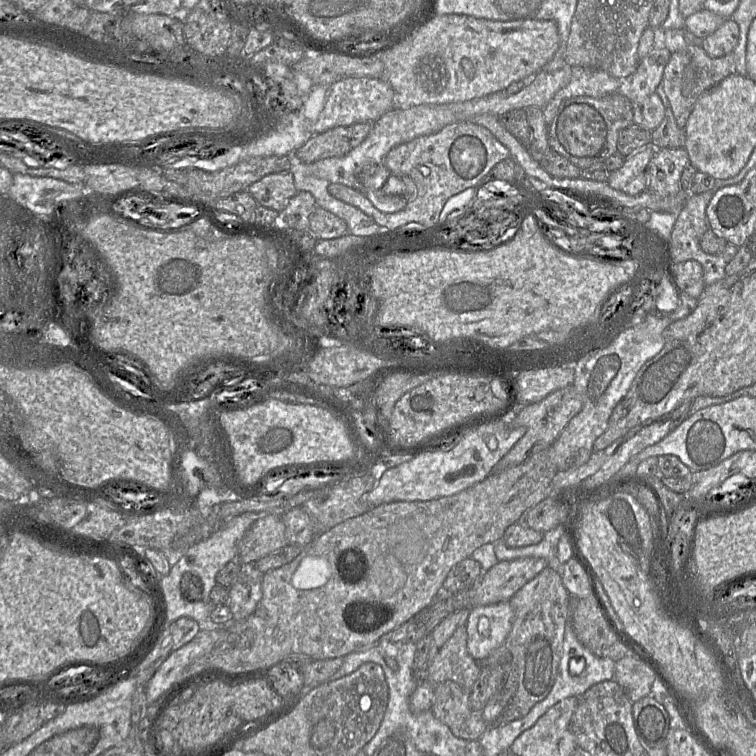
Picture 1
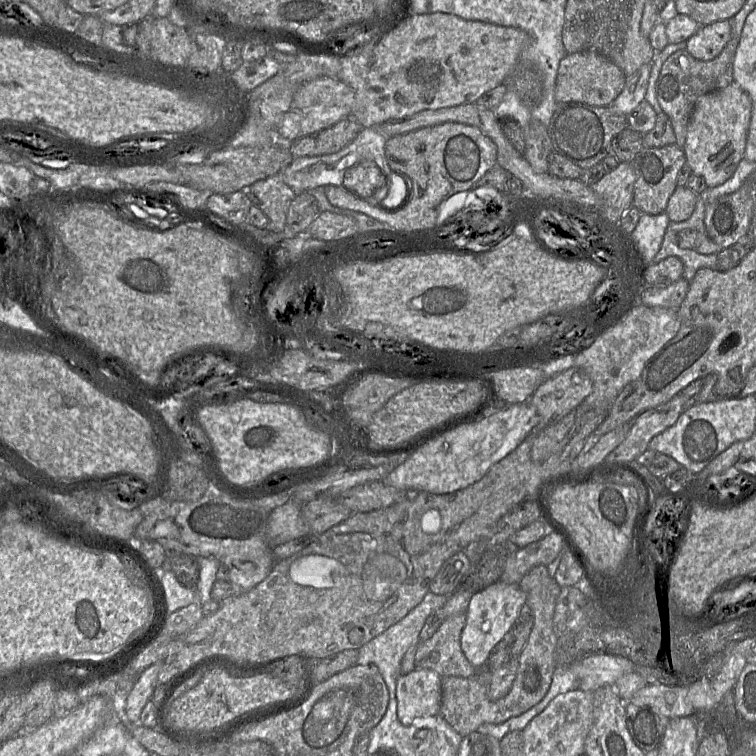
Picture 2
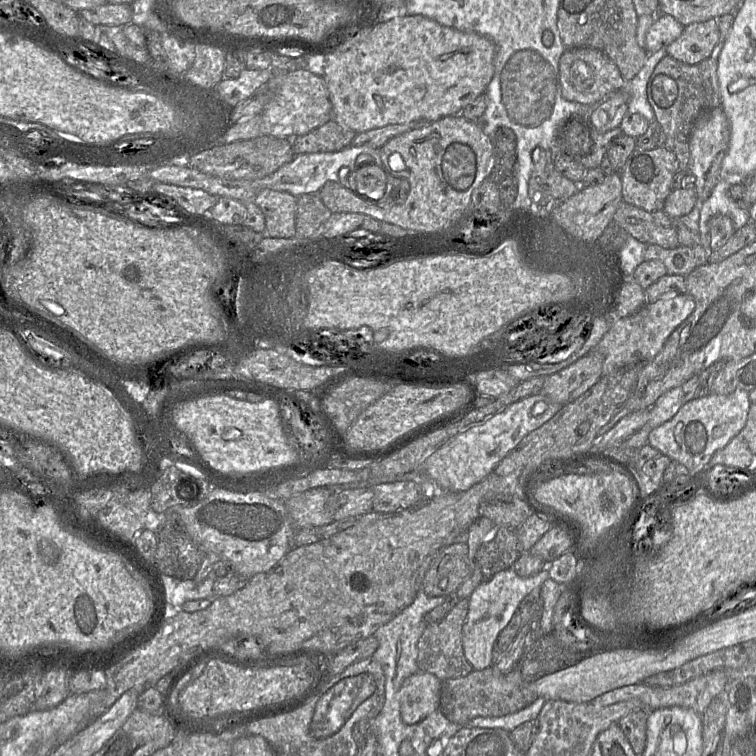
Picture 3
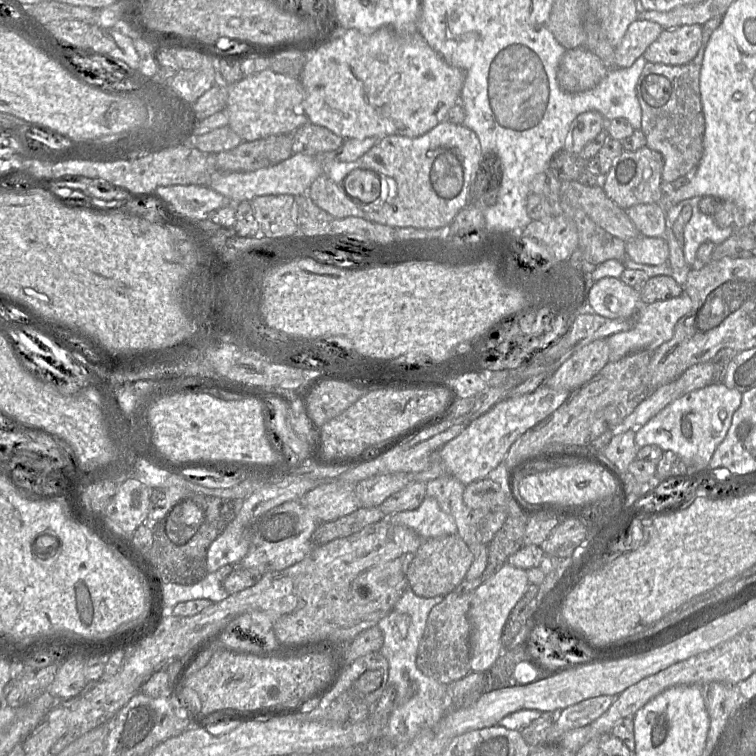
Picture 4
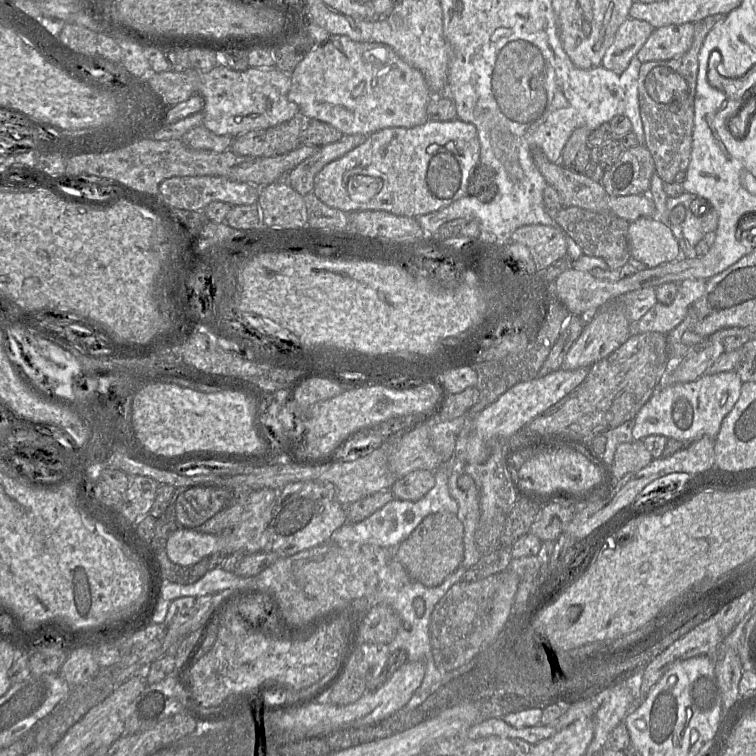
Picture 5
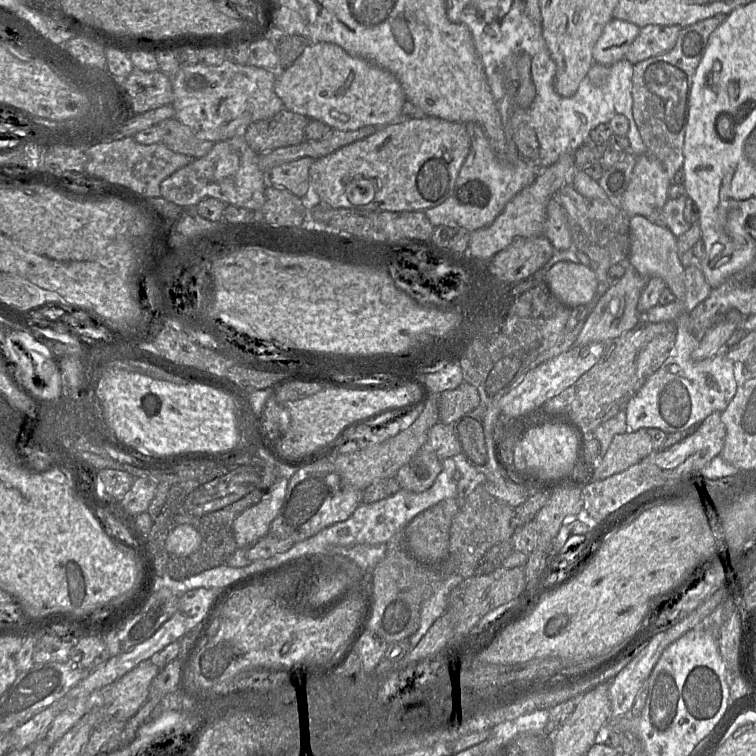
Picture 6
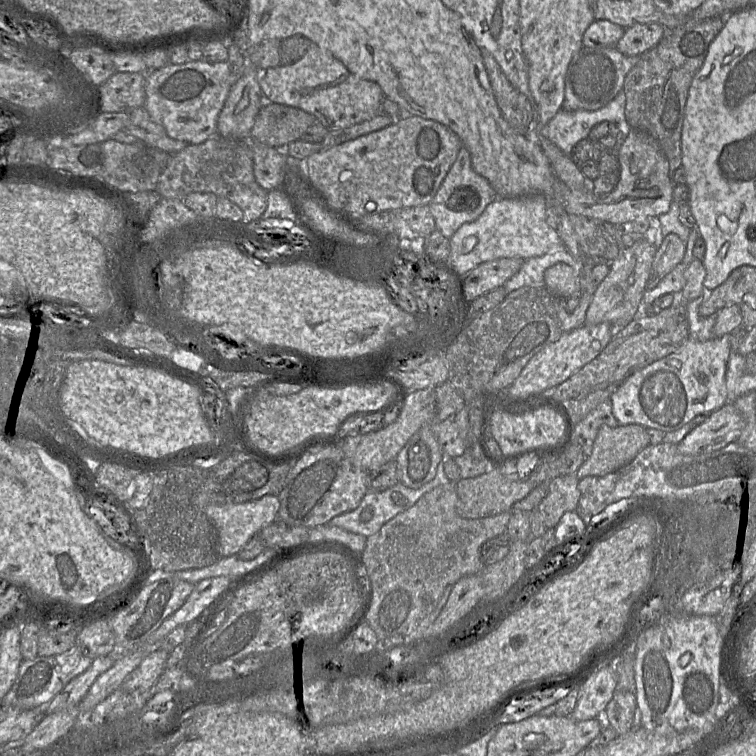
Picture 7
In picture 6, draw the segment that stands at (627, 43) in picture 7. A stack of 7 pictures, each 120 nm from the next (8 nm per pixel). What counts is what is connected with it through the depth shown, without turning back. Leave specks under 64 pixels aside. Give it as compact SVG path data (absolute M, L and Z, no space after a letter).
M647 25L641 28L625 54L625 59L634 65L671 50L682 28L677 25Z

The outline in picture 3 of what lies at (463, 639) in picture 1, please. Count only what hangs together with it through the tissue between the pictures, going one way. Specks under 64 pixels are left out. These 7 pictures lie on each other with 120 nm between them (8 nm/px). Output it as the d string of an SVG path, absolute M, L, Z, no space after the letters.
M461 599L440 622L426 626L417 644L419 671L431 673L441 681L445 681L465 677L474 670L466 660L462 646L462 628L468 608L469 600Z

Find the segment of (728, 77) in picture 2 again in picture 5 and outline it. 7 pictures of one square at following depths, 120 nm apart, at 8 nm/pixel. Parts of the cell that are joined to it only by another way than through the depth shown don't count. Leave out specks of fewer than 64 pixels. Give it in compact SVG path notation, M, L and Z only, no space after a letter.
M715 14L694 23L693 42L685 54L670 60L645 62L640 67L639 107L645 146L654 160L656 173L664 183L674 182L676 174L686 171L690 163L699 53L707 34L725 17L723 14Z

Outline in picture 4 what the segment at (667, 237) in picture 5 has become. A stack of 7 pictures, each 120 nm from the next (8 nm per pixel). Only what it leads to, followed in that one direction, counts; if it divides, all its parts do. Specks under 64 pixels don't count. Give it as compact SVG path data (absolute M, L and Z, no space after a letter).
M640 235L625 243L628 259L653 266L668 263L669 246L664 238Z

